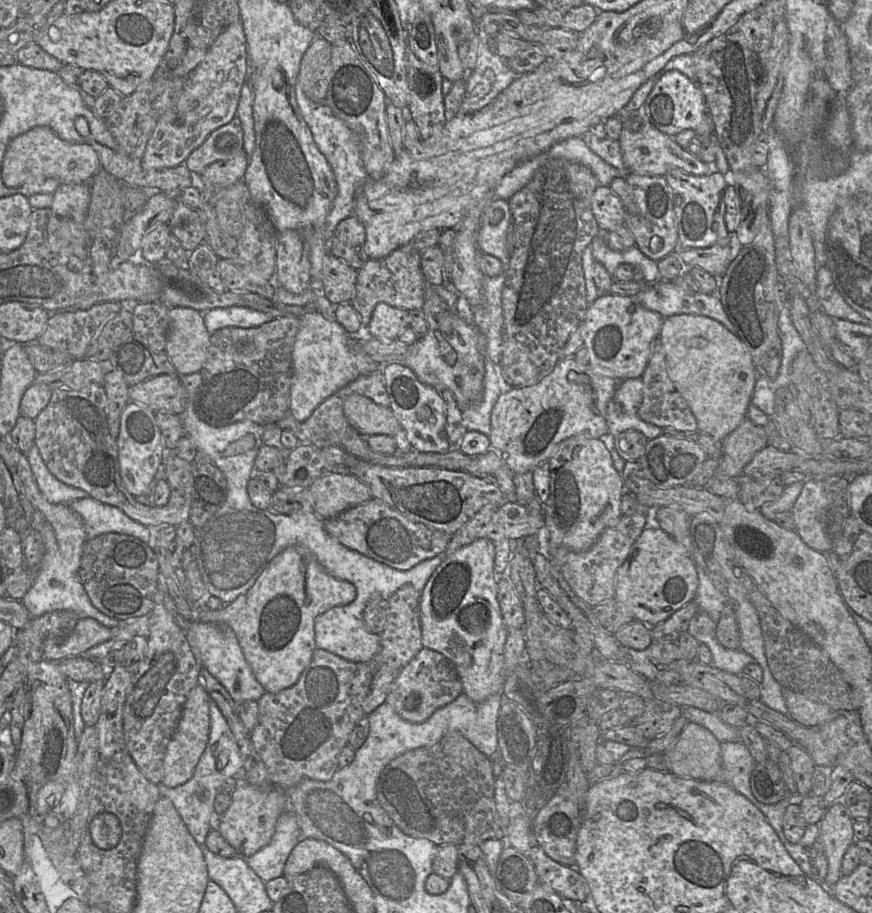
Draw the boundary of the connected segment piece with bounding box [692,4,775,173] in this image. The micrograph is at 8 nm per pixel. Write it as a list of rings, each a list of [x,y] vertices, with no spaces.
[[[762,4],[757,8],[743,14],[738,19],[738,21],[732,27],[730,27],[725,33],[713,38],[712,40],[707,42],[707,44],[703,45],[701,48],[696,50],[692,54],[697,85],[699,86],[699,88],[701,89],[705,97],[706,104],[713,121],[714,135],[716,136],[726,156],[729,165],[729,170],[732,173],[743,173],[743,172],[749,172],[749,171],[754,171],[755,169],[759,169],[759,168],[754,168],[752,164],[753,146],[756,144],[757,141],[765,140],[766,134],[769,130],[769,125],[767,120],[764,120],[765,123],[760,124],[760,111],[757,105],[756,97],[758,93],[762,90],[762,88],[764,87],[768,79],[768,52],[772,42],[774,26],[775,26],[775,21],[773,20],[773,18],[770,16],[769,13],[766,13],[765,4]]]

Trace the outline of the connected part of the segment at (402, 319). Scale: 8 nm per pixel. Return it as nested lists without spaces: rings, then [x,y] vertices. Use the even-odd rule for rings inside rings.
[[[378,303],[373,310],[370,323],[357,336],[369,336],[381,341],[392,341],[409,326],[410,312]]]

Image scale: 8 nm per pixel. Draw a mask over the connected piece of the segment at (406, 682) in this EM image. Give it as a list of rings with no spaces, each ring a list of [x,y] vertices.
[[[422,647],[416,656],[400,670],[385,702],[402,719],[411,723],[421,723],[462,693],[462,682],[454,665],[441,653]]]

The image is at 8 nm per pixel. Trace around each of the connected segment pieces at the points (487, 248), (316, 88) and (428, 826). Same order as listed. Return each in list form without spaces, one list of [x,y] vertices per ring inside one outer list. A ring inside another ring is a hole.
[[[493,199],[484,210],[477,236],[477,246],[480,253],[488,254],[499,259],[503,264],[503,272],[506,272],[510,262],[509,232],[511,232],[512,215],[508,202],[503,199]],[[499,209],[503,212],[501,221],[493,225],[491,218]]]
[[[316,37],[304,53],[298,83],[306,96],[317,103],[325,102],[331,73],[332,44]]]
[[[449,732],[428,747],[409,750],[394,758],[381,772],[376,795],[381,807],[406,835],[424,838],[438,845],[479,845],[507,836],[510,818],[502,818],[496,809],[492,758],[486,757],[458,732]]]

